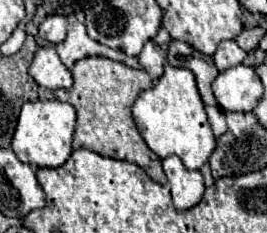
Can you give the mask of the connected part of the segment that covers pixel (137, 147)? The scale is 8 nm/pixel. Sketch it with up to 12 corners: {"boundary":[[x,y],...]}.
{"boundary":[[107,57],[53,91],[77,111],[73,149],[135,163],[165,185],[131,119],[147,71]]}

